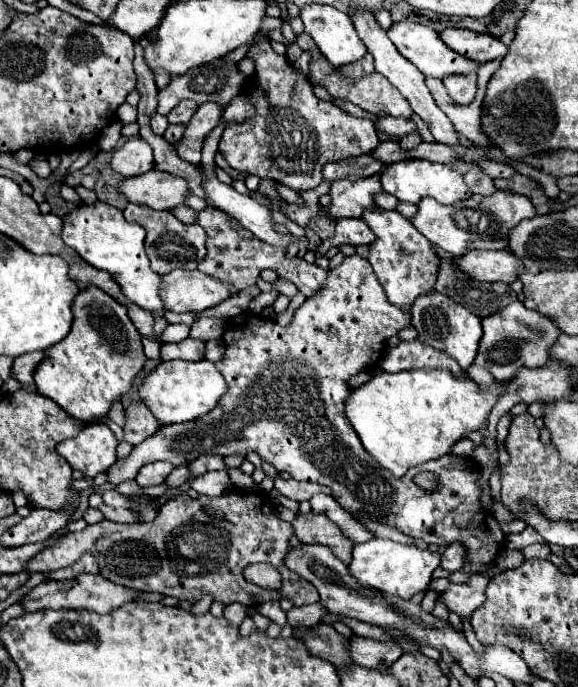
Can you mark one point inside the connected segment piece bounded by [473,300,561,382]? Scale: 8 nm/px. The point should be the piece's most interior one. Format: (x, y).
(525, 335)

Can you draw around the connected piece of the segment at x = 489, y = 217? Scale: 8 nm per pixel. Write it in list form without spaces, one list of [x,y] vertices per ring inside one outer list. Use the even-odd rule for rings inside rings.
[[[497,190],[497,194],[491,196],[471,196],[467,200],[455,202],[453,206],[443,206],[439,202],[433,202],[433,198],[423,198],[417,204],[417,212],[413,216],[413,226],[435,246],[443,248],[445,252],[451,252],[453,256],[463,256],[465,248],[475,240],[499,240],[507,238],[509,230],[517,226],[525,218],[535,216],[535,206],[529,202],[529,198],[519,194],[509,194]]]

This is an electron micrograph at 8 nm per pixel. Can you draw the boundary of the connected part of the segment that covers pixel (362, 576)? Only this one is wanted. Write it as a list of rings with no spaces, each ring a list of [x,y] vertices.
[[[375,538],[365,544],[355,544],[351,552],[351,562],[347,564],[349,574],[363,588],[373,588],[383,594],[397,594],[409,600],[417,592],[425,592],[431,582],[431,572],[439,566],[441,556],[431,550],[419,550],[417,546],[403,546],[393,540]]]

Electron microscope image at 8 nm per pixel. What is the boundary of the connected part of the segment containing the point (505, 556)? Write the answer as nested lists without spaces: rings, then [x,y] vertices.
[[[505,550],[499,558],[497,558],[497,566],[501,570],[509,570],[509,568],[517,568],[523,562],[523,554],[519,550]]]

